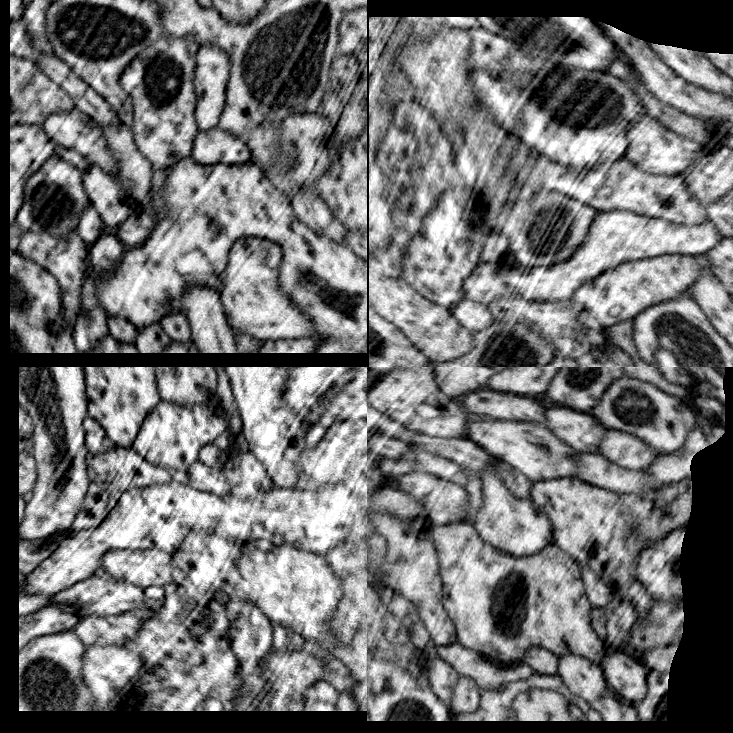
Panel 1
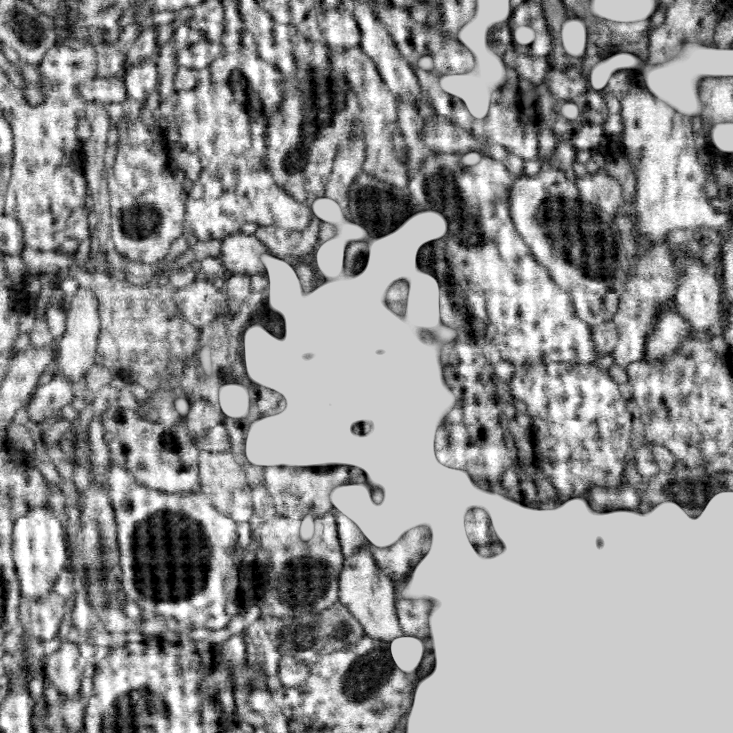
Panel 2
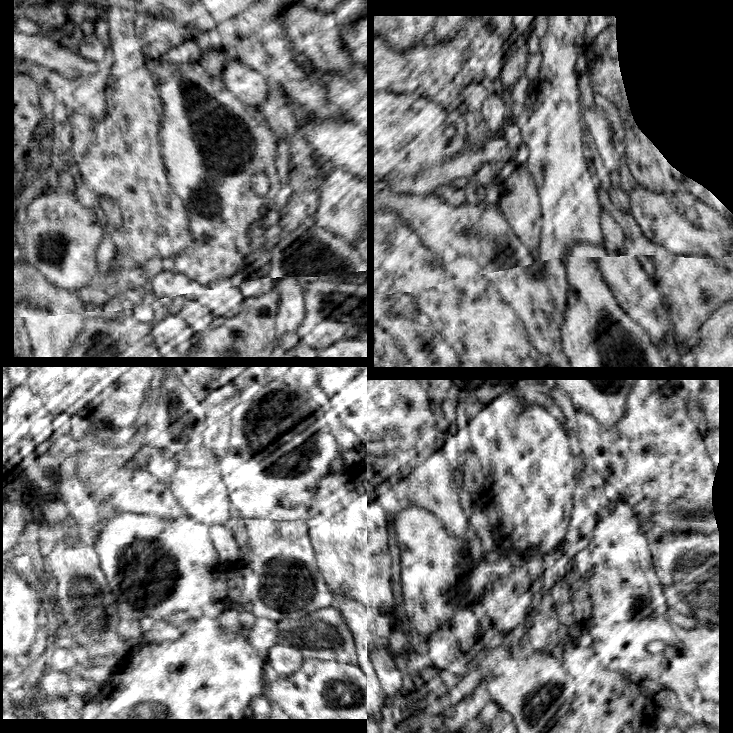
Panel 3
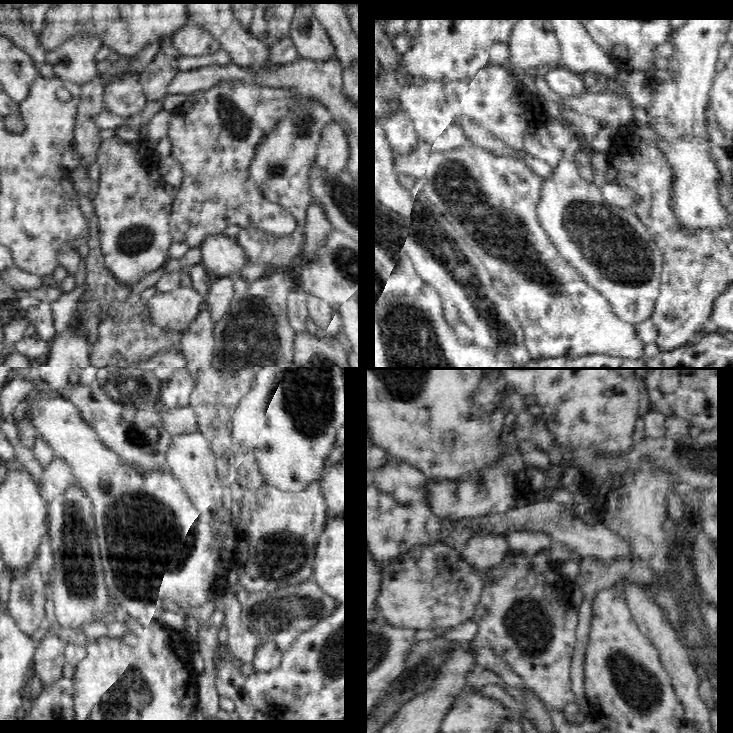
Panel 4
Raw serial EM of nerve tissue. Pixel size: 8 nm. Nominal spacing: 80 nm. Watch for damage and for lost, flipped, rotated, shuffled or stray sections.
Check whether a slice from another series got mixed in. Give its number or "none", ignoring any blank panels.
1

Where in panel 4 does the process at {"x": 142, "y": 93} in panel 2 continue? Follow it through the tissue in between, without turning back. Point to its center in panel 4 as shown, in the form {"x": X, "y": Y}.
{"x": 124, "y": 96}

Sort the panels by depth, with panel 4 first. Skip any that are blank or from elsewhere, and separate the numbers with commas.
4, 2, 3

